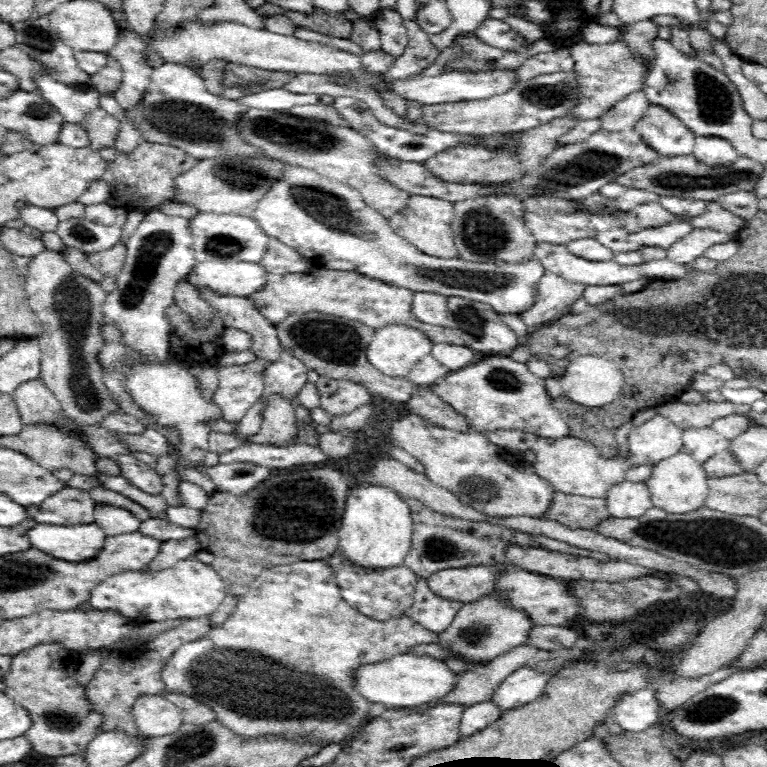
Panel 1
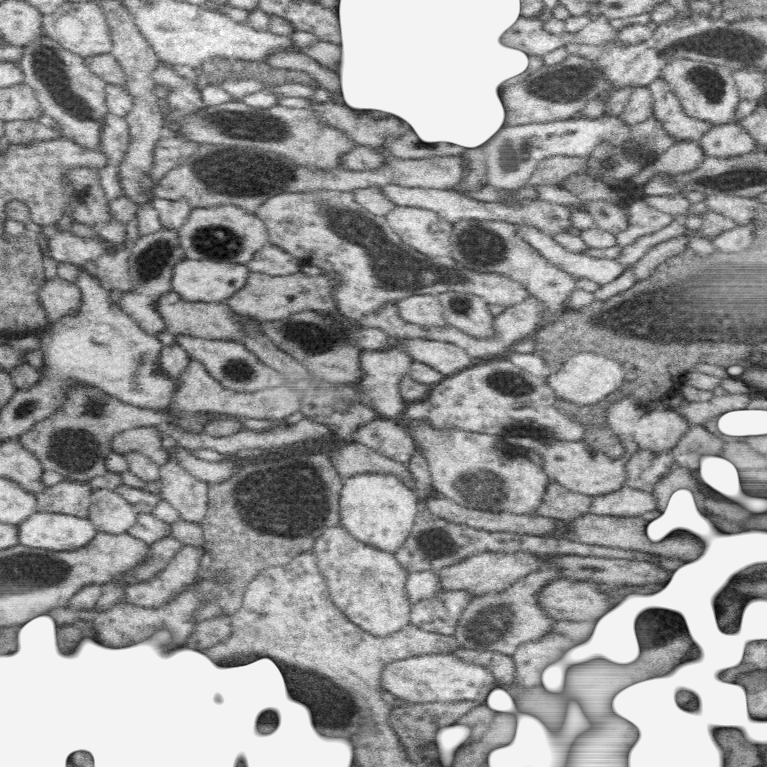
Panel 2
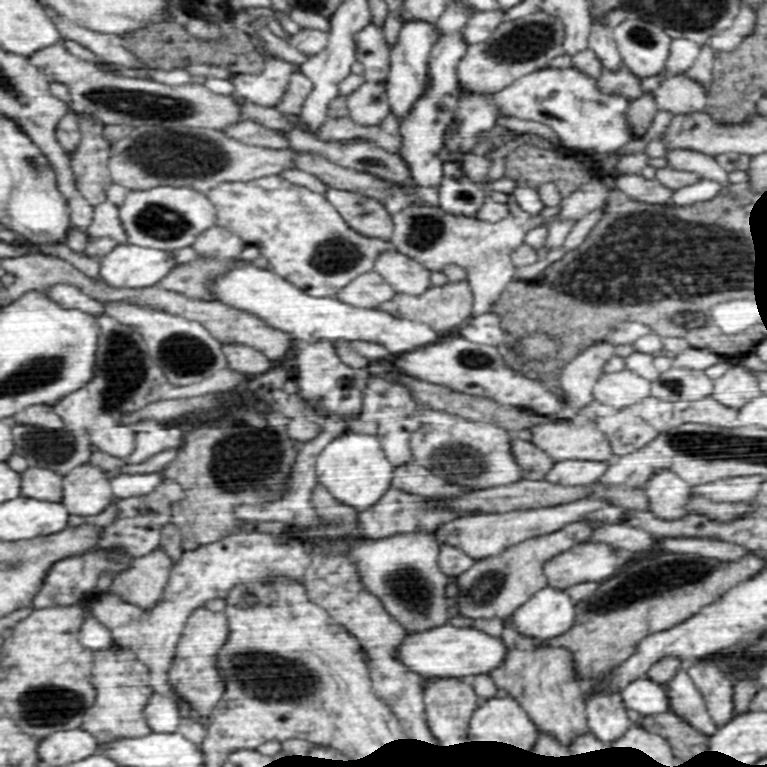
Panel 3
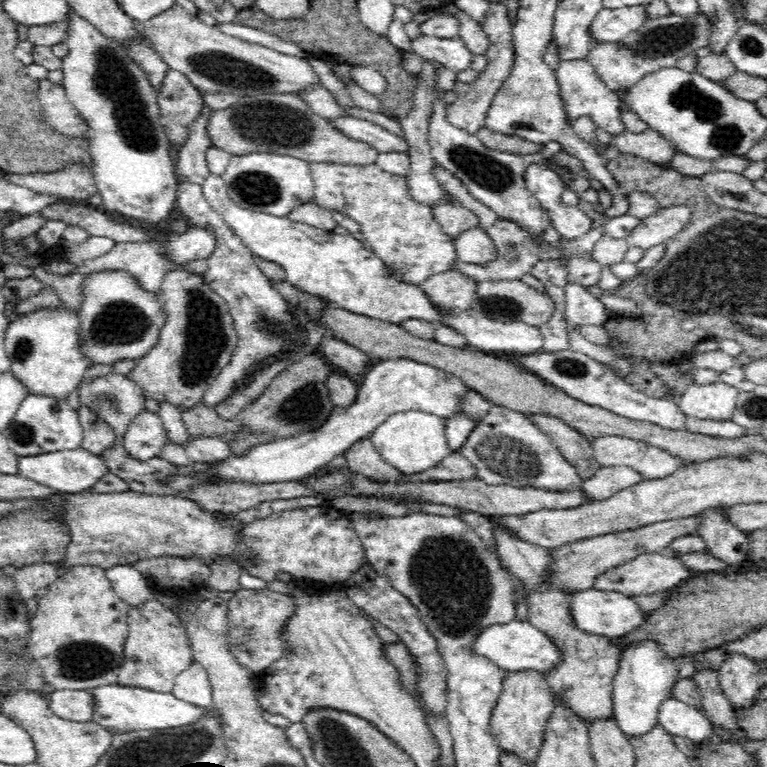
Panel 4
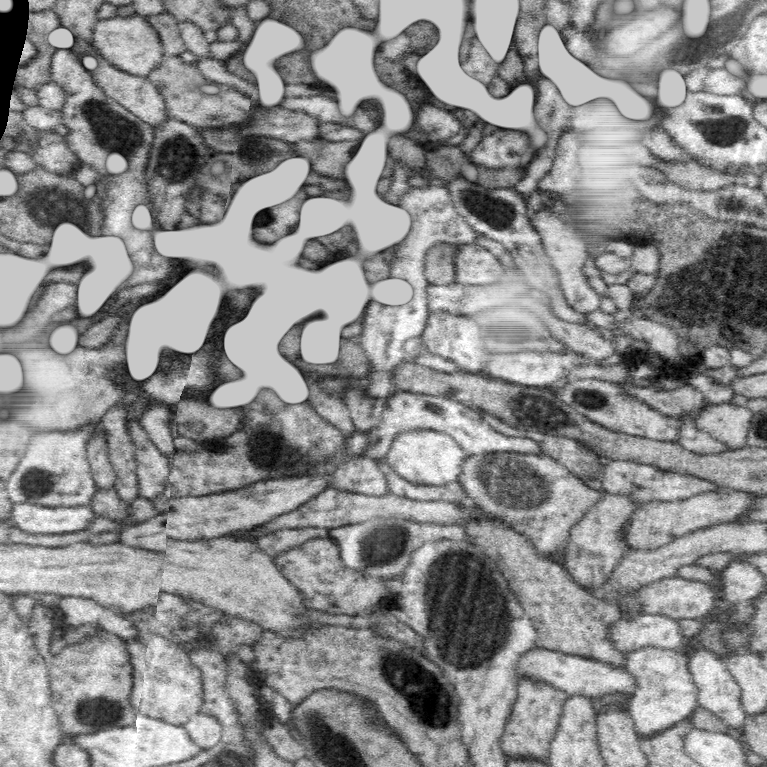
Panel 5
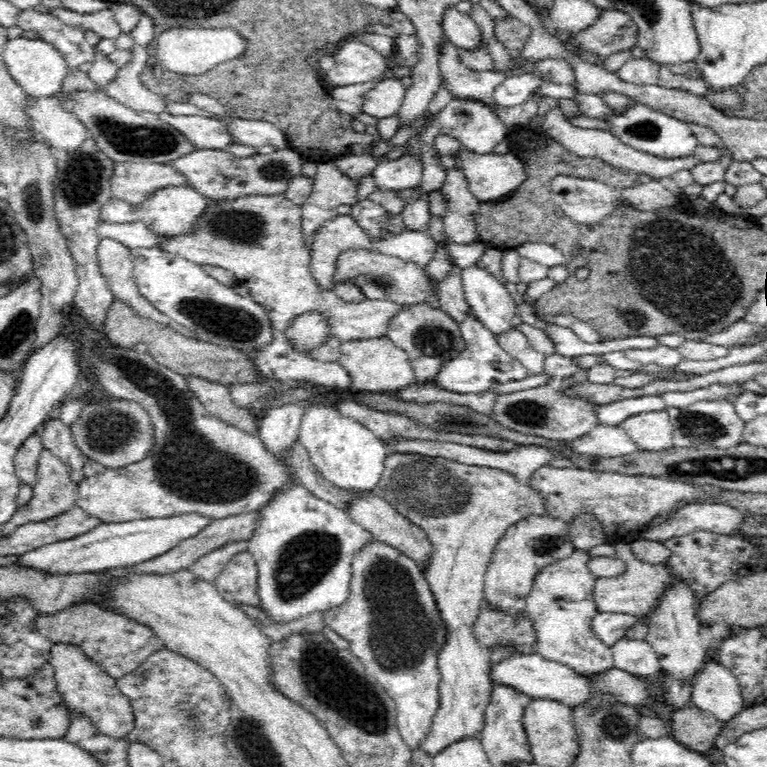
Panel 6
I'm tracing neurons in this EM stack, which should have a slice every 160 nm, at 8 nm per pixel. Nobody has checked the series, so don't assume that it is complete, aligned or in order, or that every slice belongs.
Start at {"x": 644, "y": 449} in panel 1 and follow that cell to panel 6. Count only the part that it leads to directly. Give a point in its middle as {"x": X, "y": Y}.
{"x": 653, "y": 431}

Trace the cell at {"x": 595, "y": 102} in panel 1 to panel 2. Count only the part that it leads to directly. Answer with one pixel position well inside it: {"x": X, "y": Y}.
{"x": 758, "y": 44}

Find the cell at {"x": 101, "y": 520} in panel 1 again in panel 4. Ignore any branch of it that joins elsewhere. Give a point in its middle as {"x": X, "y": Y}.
{"x": 147, "y": 436}

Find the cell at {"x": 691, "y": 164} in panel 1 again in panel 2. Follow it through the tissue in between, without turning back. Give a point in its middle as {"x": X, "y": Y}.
{"x": 753, "y": 174}

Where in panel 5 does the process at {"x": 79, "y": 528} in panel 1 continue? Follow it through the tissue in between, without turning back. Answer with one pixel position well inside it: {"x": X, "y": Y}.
{"x": 31, "y": 519}

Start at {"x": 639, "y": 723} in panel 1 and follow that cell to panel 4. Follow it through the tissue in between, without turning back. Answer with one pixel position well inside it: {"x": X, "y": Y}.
{"x": 679, "y": 719}

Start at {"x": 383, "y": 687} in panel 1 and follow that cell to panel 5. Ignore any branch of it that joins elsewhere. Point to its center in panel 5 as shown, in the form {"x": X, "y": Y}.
{"x": 578, "y": 676}

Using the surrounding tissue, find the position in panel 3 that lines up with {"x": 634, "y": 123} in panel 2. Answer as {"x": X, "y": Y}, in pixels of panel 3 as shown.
{"x": 575, "y": 90}

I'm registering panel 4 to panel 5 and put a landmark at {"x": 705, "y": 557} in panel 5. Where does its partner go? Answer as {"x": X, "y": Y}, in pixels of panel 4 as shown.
{"x": 692, "y": 535}

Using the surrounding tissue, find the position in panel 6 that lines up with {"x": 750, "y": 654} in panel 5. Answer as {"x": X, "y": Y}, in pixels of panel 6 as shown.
{"x": 683, "y": 653}

